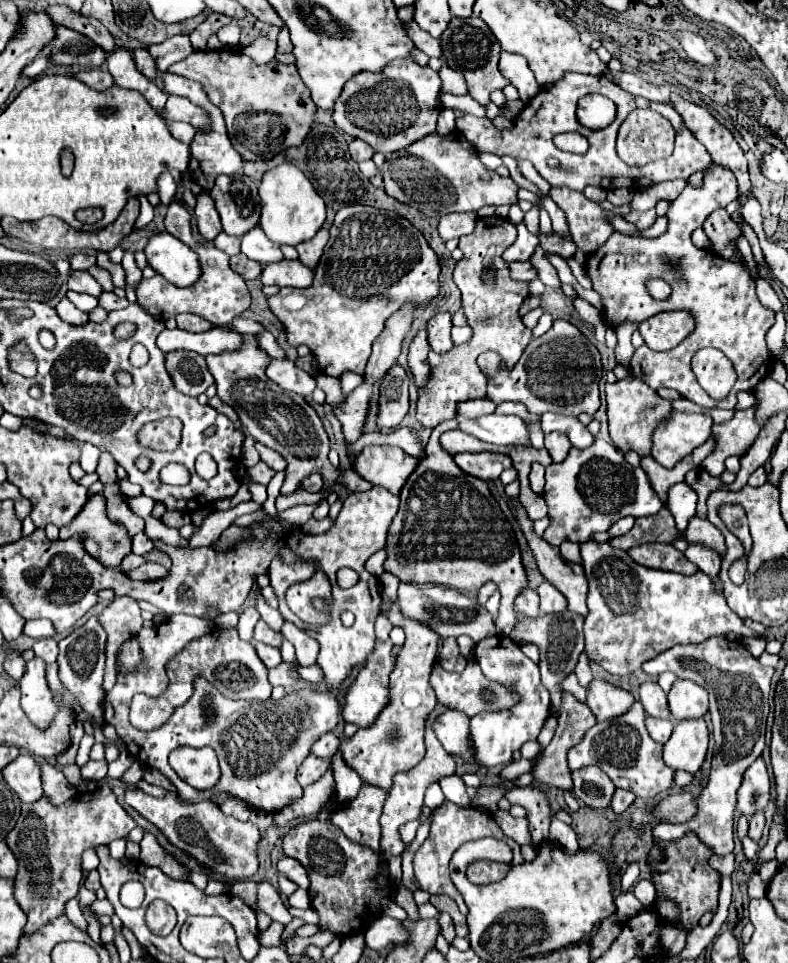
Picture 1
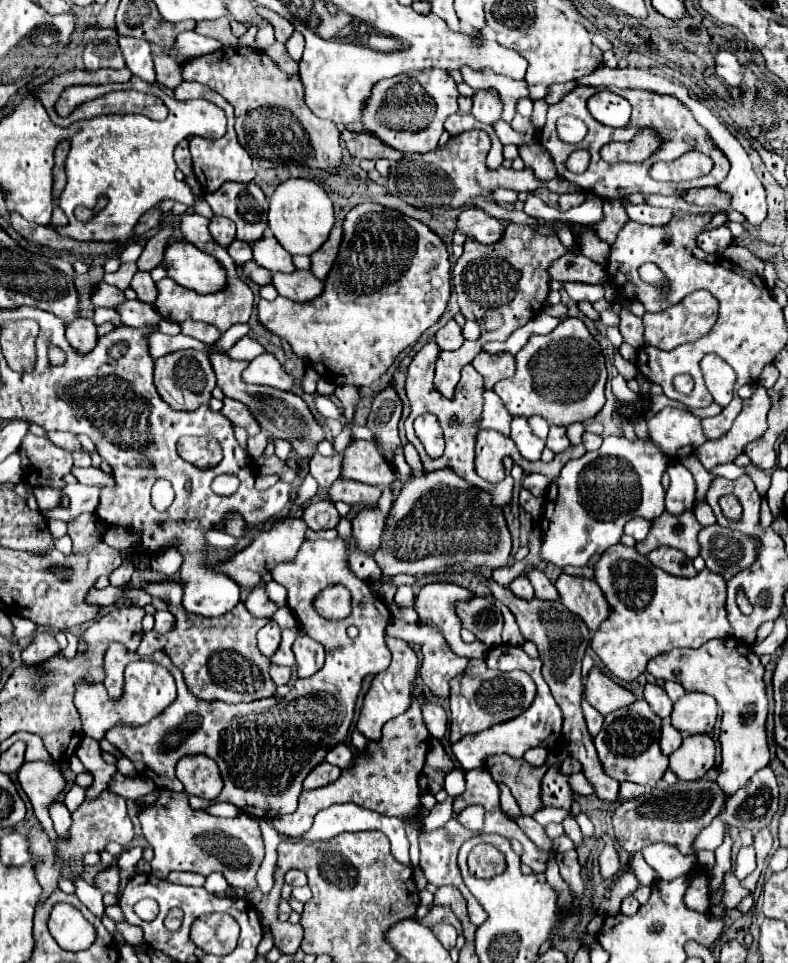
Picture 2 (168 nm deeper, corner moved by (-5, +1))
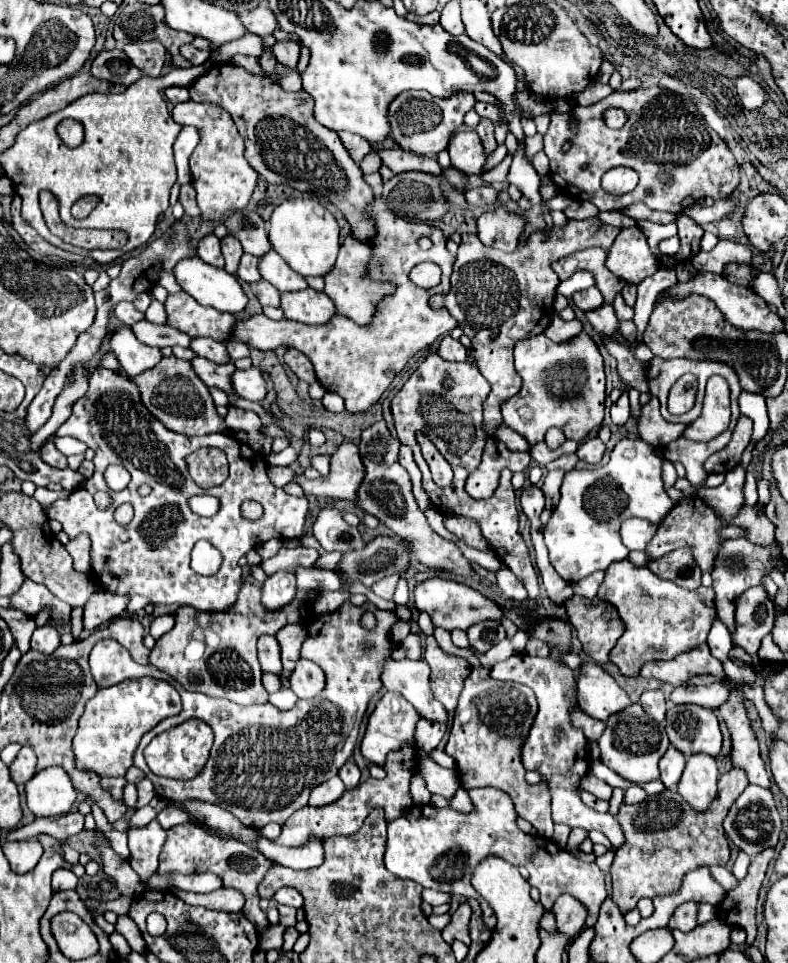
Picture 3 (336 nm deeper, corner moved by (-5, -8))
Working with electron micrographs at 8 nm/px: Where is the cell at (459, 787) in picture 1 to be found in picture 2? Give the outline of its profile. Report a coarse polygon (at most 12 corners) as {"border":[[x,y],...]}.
{"border":[[453,768],[445,776],[445,792],[461,796],[465,792],[465,772]]}

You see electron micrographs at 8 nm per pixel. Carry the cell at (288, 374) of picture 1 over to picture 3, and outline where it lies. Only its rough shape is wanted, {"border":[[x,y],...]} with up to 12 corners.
{"border":[[257,367],[235,371],[237,397],[261,401],[265,379]]}

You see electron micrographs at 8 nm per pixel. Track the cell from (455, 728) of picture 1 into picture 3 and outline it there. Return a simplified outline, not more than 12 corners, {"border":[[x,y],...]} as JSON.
{"border":[[425,659],[383,663],[383,685],[425,719],[447,721]]}

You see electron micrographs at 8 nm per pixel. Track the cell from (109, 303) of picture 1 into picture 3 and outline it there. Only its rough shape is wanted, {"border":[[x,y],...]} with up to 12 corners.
{"border":[[149,321],[135,323],[135,337],[153,347],[189,347],[189,335]]}

